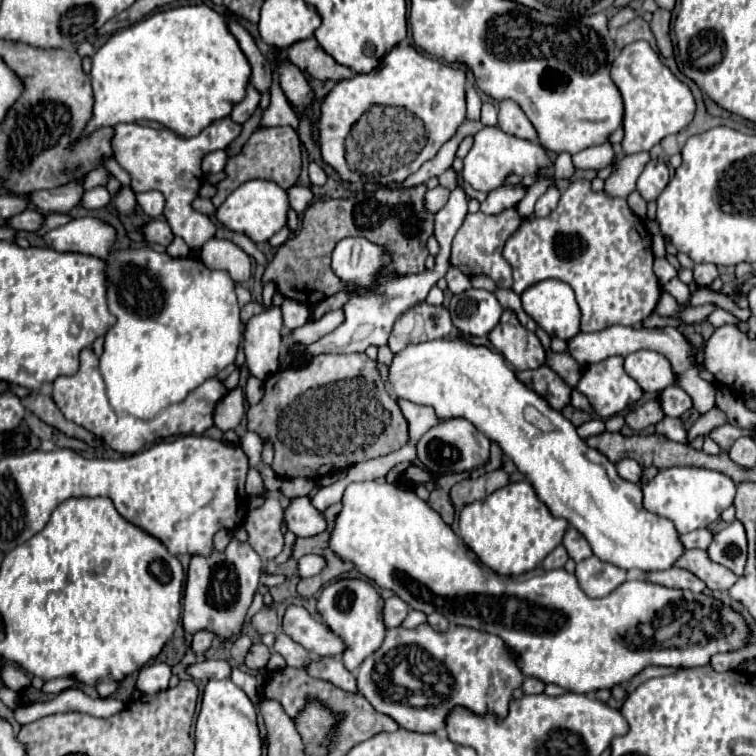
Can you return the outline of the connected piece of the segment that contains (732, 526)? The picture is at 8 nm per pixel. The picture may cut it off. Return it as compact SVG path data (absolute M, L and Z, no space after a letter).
M733 521L715 533L713 541L707 547L707 555L713 563L731 569L735 575L743 575L747 561L747 539L741 521Z

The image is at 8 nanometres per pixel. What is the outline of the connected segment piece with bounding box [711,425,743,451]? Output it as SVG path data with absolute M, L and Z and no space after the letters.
M723 425L723 427L719 427L719 429L715 429L715 431L711 433L711 437L713 437L725 451L729 451L729 447L733 445L733 441L739 439L741 435L743 435L743 431L741 431L739 427L733 427L733 425Z

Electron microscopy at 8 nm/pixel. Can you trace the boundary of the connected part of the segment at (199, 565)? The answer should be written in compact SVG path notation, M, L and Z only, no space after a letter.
M231 539L223 551L213 549L209 557L201 557L199 553L191 555L183 597L183 629L189 635L197 631L211 631L215 635L213 643L221 645L225 641L235 639L245 623L247 609L251 607L253 593L259 587L261 575L261 557L251 549L247 541Z

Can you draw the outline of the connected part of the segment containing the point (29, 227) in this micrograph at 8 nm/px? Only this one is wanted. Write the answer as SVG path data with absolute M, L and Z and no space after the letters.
M25 209L23 213L15 215L9 221L9 227L17 229L17 231L31 231L31 233L35 233L35 231L41 229L43 221L45 221L45 215L43 213L39 213L37 209Z

